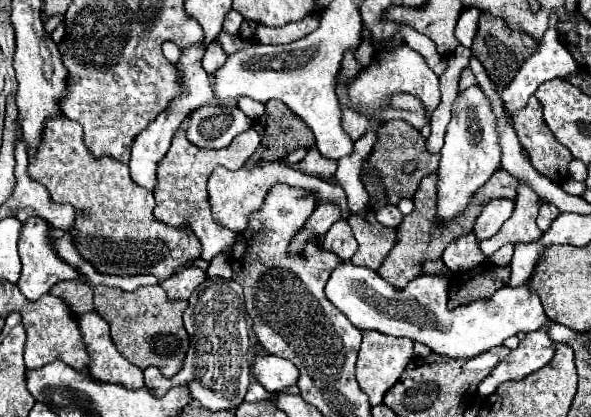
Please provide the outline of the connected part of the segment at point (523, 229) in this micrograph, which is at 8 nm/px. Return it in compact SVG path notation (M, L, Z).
M521 183L511 219L507 219L507 223L503 223L503 227L497 235L493 235L491 239L479 241L479 249L481 249L483 257L489 259L505 243L529 243L529 241L539 239L541 231L537 229L537 223L535 223L539 207L541 207L539 195L531 187Z

